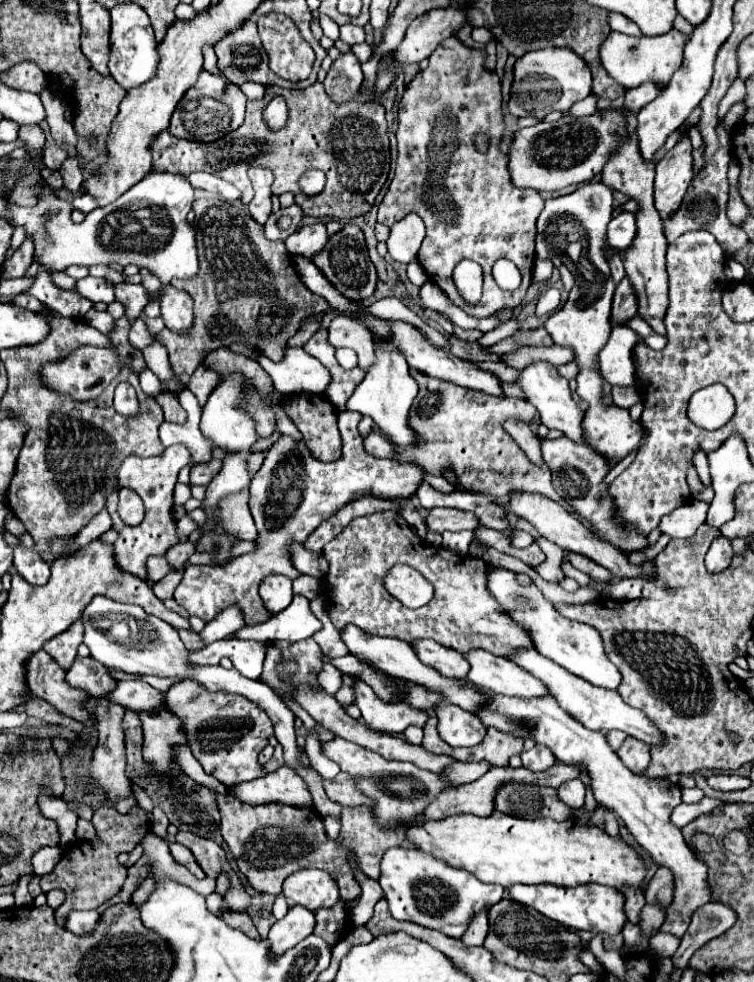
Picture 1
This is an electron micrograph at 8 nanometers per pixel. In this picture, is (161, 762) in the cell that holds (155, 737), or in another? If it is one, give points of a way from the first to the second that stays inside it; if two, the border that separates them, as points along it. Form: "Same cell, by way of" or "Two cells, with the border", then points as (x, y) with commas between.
Same cell, by way of (157, 750)

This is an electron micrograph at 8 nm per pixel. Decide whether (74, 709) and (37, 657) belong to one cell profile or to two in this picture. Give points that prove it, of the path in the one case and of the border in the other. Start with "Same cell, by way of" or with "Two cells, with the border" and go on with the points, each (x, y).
Same cell, by way of (63, 703), (42, 660)

